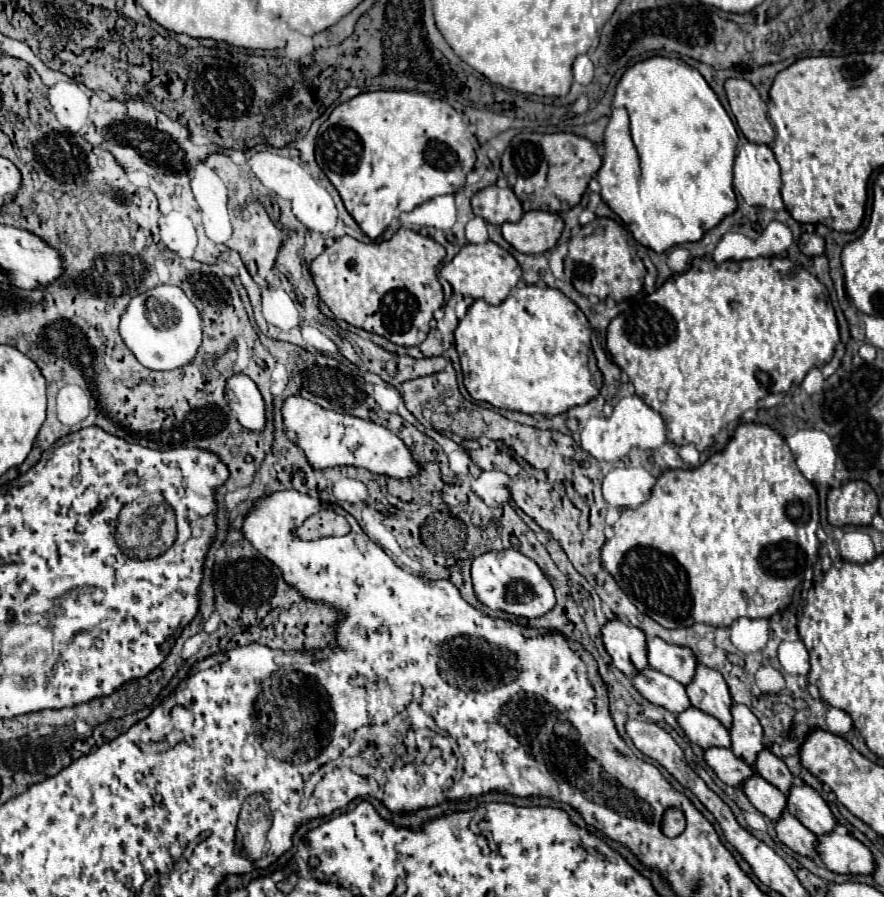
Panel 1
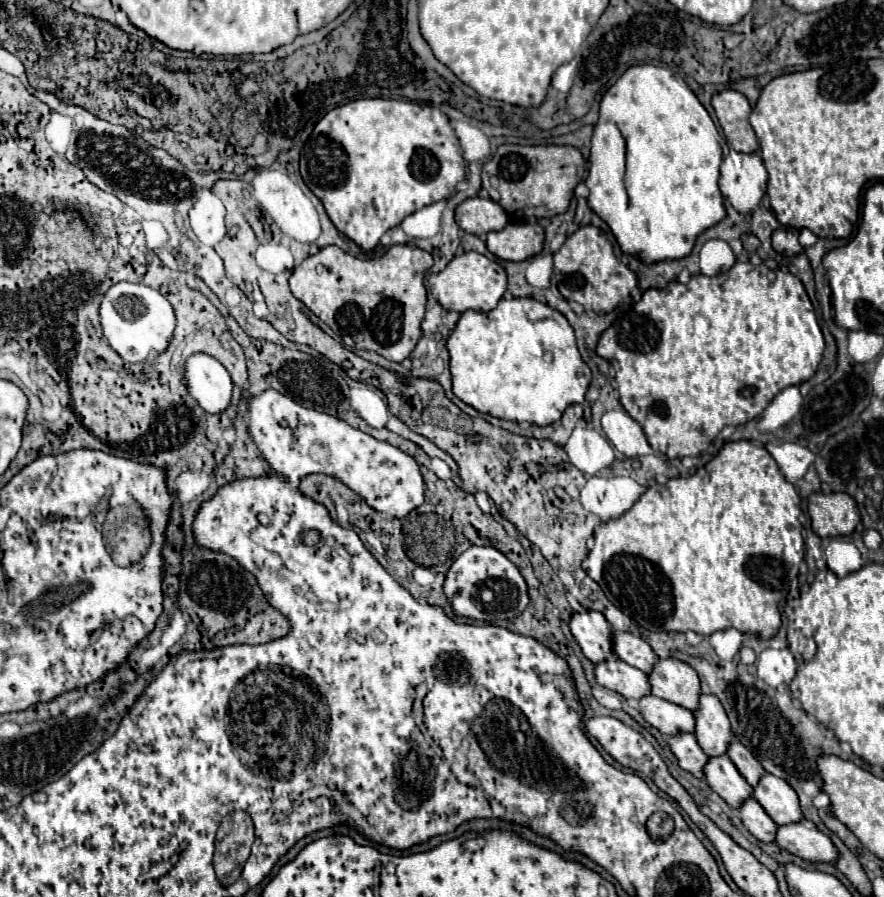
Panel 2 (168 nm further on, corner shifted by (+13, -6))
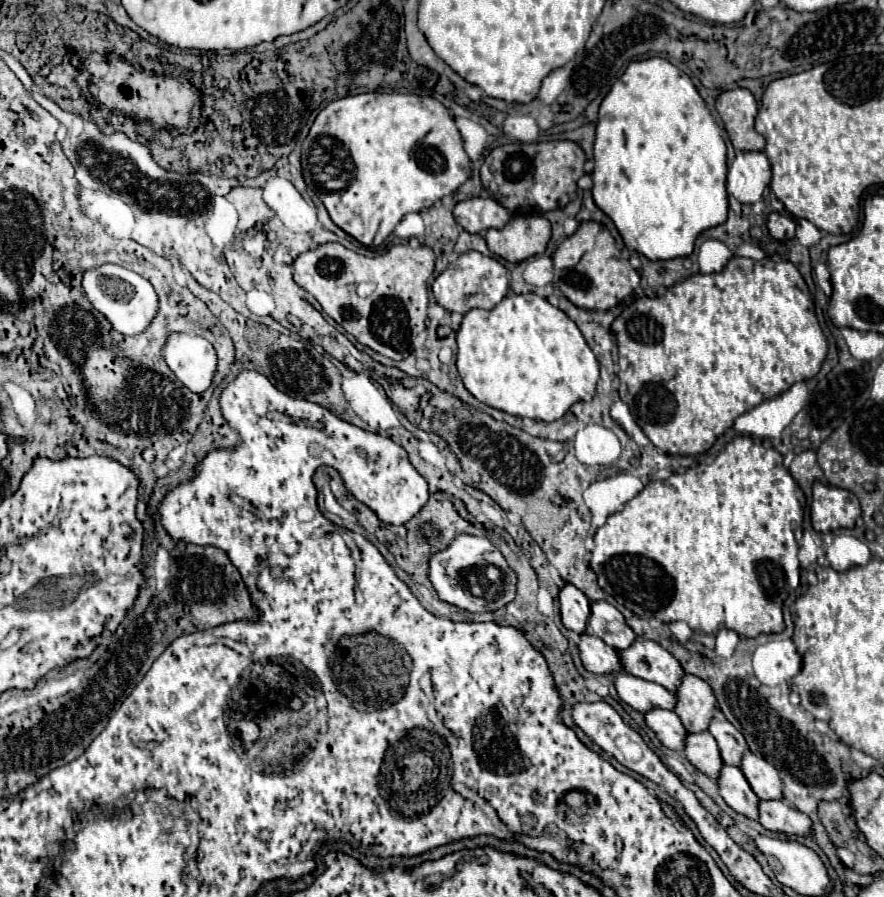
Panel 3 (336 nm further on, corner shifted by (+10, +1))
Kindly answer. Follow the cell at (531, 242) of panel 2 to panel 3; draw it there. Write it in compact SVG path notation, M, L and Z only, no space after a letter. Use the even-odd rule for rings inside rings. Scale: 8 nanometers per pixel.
M513 216L501 230L487 230L487 248L507 262L543 254L551 240L551 224L543 216Z

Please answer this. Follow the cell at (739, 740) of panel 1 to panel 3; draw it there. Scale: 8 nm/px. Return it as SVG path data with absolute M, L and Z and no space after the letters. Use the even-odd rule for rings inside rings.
M683 674L683 682L675 688L675 714L679 716L681 724L687 732L701 732L707 730L713 710L717 706L711 686L695 678L693 674Z

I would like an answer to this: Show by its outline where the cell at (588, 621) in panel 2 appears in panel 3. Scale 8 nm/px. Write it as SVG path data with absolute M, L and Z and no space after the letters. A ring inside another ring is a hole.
M565 582L563 588L559 590L559 612L561 612L563 626L567 630L581 634L585 632L585 624L591 612L591 602L581 590Z

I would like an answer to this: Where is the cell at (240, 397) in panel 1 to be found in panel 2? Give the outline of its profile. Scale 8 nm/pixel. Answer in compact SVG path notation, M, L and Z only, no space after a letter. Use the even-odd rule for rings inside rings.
M198 353L186 361L184 383L208 413L224 413L232 401L232 379L226 367L210 355Z

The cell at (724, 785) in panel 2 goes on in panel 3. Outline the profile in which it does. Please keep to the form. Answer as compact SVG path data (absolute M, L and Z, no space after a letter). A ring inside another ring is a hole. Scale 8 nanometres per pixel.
M703 730L699 734L687 734L683 754L703 774L707 774L711 778L719 776L723 760L719 758L719 746L717 746L715 738L711 738L711 734L707 734L707 730Z

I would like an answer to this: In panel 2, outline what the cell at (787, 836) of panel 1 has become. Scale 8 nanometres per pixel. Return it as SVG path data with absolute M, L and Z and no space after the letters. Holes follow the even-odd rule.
M748 799L742 807L742 821L746 825L746 829L762 843L774 843L776 841L776 823L772 821L772 817L768 817L768 813L764 813L764 809L760 809L760 803L756 799Z

